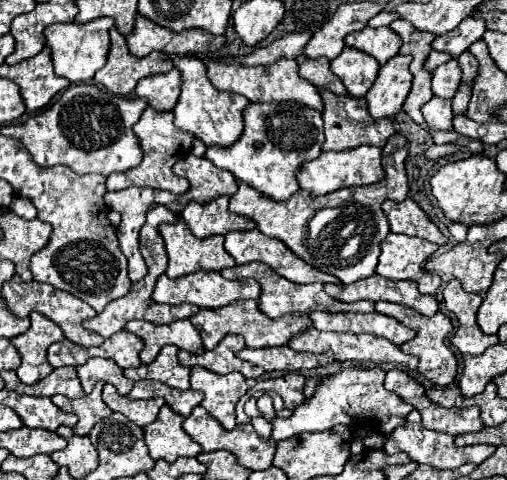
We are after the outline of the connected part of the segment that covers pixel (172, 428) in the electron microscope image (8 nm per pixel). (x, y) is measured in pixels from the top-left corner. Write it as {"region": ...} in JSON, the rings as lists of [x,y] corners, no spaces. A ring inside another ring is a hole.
{"region":[[[165,404],[165,406],[161,406],[157,420],[155,420],[151,426],[145,426],[145,428],[143,428],[143,430],[145,430],[145,444],[147,444],[149,454],[151,454],[153,460],[163,458],[163,460],[167,460],[167,462],[175,462],[175,460],[181,458],[181,456],[197,456],[197,454],[201,452],[199,444],[195,444],[195,442],[185,434],[185,430],[181,428],[181,424],[183,424],[183,416],[179,416],[177,412],[173,412],[173,410]]]}

